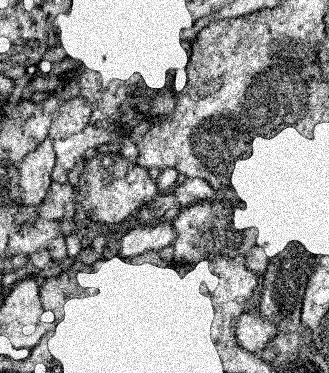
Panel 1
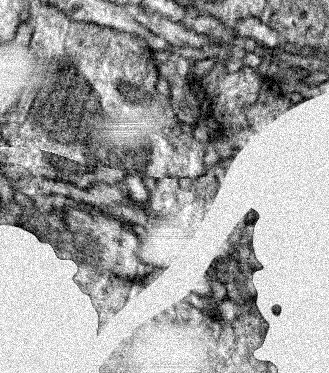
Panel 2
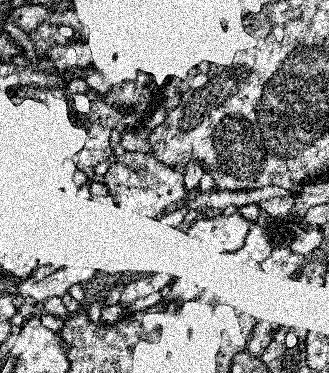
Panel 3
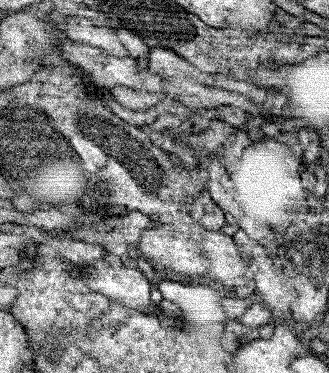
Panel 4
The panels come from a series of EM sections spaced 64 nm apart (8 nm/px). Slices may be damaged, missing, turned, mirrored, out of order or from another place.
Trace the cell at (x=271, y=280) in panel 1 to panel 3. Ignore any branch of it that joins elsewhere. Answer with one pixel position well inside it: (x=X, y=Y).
(x=286, y=359)

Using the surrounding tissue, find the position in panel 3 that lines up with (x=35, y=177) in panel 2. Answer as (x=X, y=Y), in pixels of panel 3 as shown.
(x=273, y=192)

